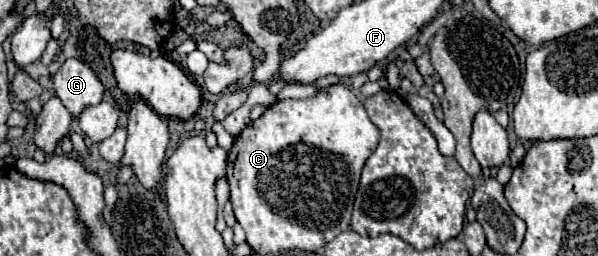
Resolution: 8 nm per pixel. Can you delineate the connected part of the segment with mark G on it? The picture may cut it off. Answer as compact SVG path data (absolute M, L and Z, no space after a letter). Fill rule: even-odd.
M65 60L55 74L55 96L65 104L73 118L85 108L99 104L103 90L97 74L81 60Z

